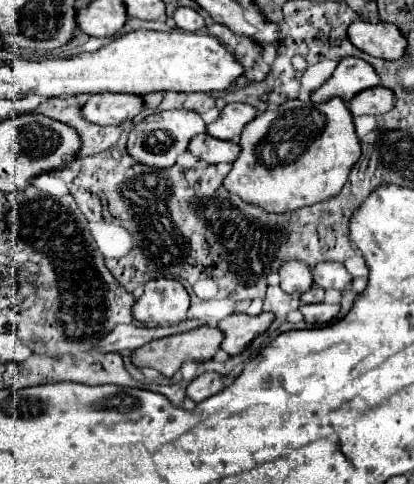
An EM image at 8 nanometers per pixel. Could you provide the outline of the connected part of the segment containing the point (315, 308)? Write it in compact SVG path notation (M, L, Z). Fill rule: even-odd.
M311 303L311 305L301 305L299 311L303 313L305 321L309 325L321 327L327 325L331 319L337 317L339 313L339 305L329 305L329 303Z

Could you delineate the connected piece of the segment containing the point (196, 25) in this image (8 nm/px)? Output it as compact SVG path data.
M179 7L175 13L173 13L173 19L175 19L175 25L183 31L189 31L189 33L195 33L195 31L203 31L205 29L205 21L203 17L193 11L191 7Z

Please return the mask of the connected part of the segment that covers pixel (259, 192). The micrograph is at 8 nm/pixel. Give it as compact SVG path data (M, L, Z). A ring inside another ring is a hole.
M333 97L325 103L303 103L303 101L285 101L277 109L267 109L259 113L249 125L245 125L239 137L241 153L233 161L231 171L227 173L223 185L229 193L239 195L251 205L257 205L269 213L291 213L295 209L321 203L329 197L335 197L345 185L351 167L361 155L359 139L355 135L353 115L349 115L347 105Z

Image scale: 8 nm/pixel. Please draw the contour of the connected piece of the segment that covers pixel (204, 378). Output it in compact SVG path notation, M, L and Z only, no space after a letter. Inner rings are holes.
M207 371L207 373L201 373L197 379L193 379L187 387L187 397L191 397L195 403L219 393L221 389L225 387L223 383L223 375L219 373L213 373L213 371Z

